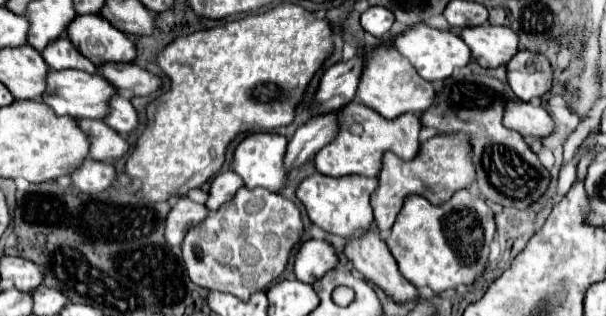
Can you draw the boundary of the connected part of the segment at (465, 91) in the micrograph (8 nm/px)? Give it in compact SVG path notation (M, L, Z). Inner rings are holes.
M456 73L452 75L452 81L446 79L434 83L434 89L436 99L432 107L422 113L420 121L424 127L434 127L442 135L468 135L472 147L472 163L476 167L476 185L480 193L486 199L500 203L502 207L526 209L530 203L534 203L546 191L550 183L550 173L542 167L538 157L526 145L524 137L502 125L502 113L506 105L504 83L488 75Z

